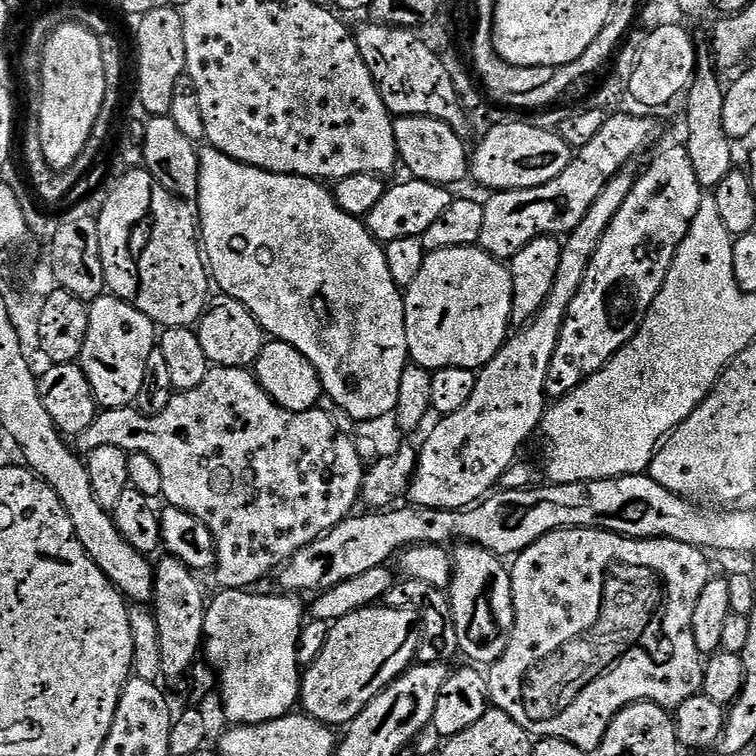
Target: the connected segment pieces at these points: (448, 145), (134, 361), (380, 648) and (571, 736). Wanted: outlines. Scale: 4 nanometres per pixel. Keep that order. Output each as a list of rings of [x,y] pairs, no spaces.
[[[401,116],[394,123],[394,138],[399,163],[403,167],[405,164],[415,179],[445,186],[469,179],[470,148],[464,145],[465,137],[457,134],[446,122],[425,116]]]
[[[111,294],[91,301],[86,342],[82,346],[78,363],[83,368],[101,409],[135,405],[146,378],[148,359],[157,348],[157,325],[146,314],[142,314],[142,310]]]
[[[371,606],[358,609],[355,613],[346,614],[342,619],[344,636],[348,641],[344,644],[345,656],[340,664],[324,664],[323,659],[307,665],[302,676],[302,708],[309,716],[329,726],[347,726],[351,724],[362,710],[382,690],[386,690],[399,676],[413,667],[417,659],[416,651],[420,648],[420,616],[417,609],[390,608],[387,606]]]
[[[559,528],[557,532],[546,533],[541,540],[534,542],[527,550],[519,553],[511,561],[513,564],[510,564],[512,589],[514,590],[514,606],[516,607],[516,625],[514,626],[514,634],[512,635],[512,641],[506,650],[506,654],[501,660],[497,660],[495,664],[491,665],[490,671],[487,673],[491,703],[495,707],[502,709],[506,714],[510,714],[510,718],[514,718],[514,722],[518,722],[518,726],[522,726],[528,732],[529,736],[533,738],[543,738],[545,736],[562,738],[563,740],[568,740],[574,746],[578,746],[585,754],[592,754],[604,743],[604,735],[608,733],[608,728],[612,725],[612,720],[615,719],[623,708],[628,708],[631,704],[647,702],[649,704],[657,704],[659,708],[675,710],[679,708],[682,702],[701,695],[704,686],[704,670],[706,664],[694,640],[692,623],[694,622],[694,610],[698,606],[698,600],[702,598],[702,590],[706,590],[708,581],[713,579],[714,576],[714,572],[708,569],[707,558],[709,559],[701,549],[695,548],[694,546],[686,546],[682,542],[674,542],[673,540],[631,540],[628,536],[619,536],[617,532],[606,532],[603,528]]]

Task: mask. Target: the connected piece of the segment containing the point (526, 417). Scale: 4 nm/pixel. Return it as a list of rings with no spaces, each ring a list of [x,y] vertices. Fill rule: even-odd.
[[[628,174],[613,178],[611,184],[596,200],[596,205],[588,211],[586,218],[573,232],[569,232],[563,241],[558,278],[554,280],[554,290],[542,311],[527,327],[517,331],[520,332],[517,336],[515,333],[504,343],[489,364],[479,369],[470,402],[466,402],[462,410],[435,421],[437,424],[433,426],[428,441],[422,446],[419,445],[416,474],[406,493],[407,499],[412,499],[409,501],[415,507],[449,510],[473,507],[470,502],[472,492],[482,494],[484,480],[488,484],[490,478],[498,478],[500,470],[505,470],[504,466],[511,464],[510,458],[518,458],[514,455],[514,448],[518,446],[518,442],[522,442],[522,438],[526,438],[526,434],[530,434],[530,428],[539,429],[545,423],[546,409],[550,404],[548,371],[560,341],[564,320],[568,317],[568,308],[582,286],[584,276],[606,230],[614,222],[622,204],[626,202],[633,183],[633,177],[628,177]],[[480,456],[494,456],[500,462],[492,466],[494,462],[482,462]],[[478,472],[488,474],[486,478],[482,478],[478,476]]]

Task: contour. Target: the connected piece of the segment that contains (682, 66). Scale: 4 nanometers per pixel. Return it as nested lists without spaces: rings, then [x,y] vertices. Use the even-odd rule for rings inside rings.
[[[683,23],[674,26],[662,26],[649,31],[644,37],[644,49],[639,49],[637,69],[630,79],[628,95],[641,104],[641,109],[664,108],[675,96],[683,97],[687,93],[692,77],[696,74],[698,51],[692,36]]]

